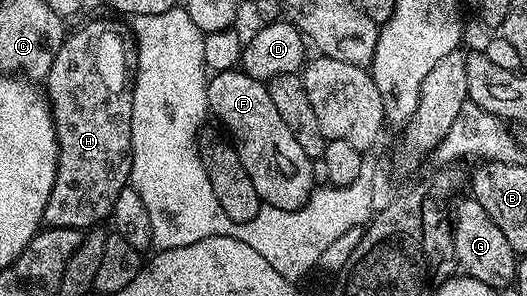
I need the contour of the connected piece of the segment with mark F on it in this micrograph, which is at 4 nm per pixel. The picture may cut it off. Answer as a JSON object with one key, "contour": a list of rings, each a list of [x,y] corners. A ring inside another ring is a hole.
{"contour":[[[241,69],[216,72],[208,78],[207,106],[212,116],[227,127],[228,136],[260,202],[282,212],[293,212],[303,207],[315,188],[315,163],[282,120],[266,84],[249,77]]]}

